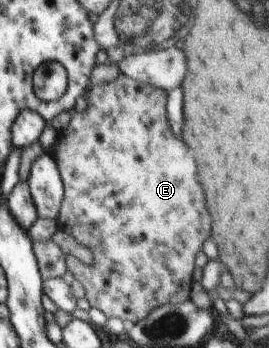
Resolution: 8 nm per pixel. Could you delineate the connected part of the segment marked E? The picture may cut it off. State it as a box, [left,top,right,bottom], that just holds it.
[49,74,211,323]

